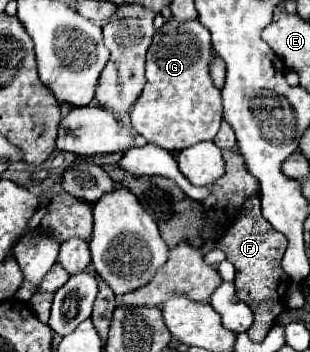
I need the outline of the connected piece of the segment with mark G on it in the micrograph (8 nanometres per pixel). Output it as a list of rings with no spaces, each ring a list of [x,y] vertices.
[[[198,20],[166,22],[164,32],[154,34],[148,50],[148,84],[130,112],[132,128],[148,142],[170,152],[184,150],[202,140],[214,140],[222,122],[222,96],[208,74],[212,58],[210,32]]]

